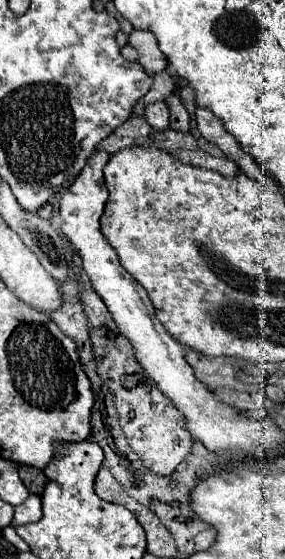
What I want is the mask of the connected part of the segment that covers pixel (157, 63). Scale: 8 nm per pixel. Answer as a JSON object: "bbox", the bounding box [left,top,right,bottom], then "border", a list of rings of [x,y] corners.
{"bbox":[128,29,166,76],"border":[[[134,29],[128,35],[128,45],[138,47],[138,63],[144,67],[144,71],[150,76],[160,73],[166,67],[164,55],[158,51],[156,37],[150,31],[138,31]]]}

